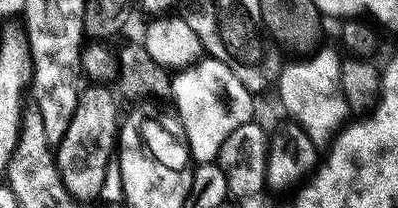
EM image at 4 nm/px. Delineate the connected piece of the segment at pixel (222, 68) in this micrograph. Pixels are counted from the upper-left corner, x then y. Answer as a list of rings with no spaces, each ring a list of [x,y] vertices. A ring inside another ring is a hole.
[[[203,57],[172,78],[173,109],[182,121],[186,143],[195,163],[213,162],[219,157],[221,145],[240,125],[255,117],[255,95],[237,78],[236,72],[217,57]]]

